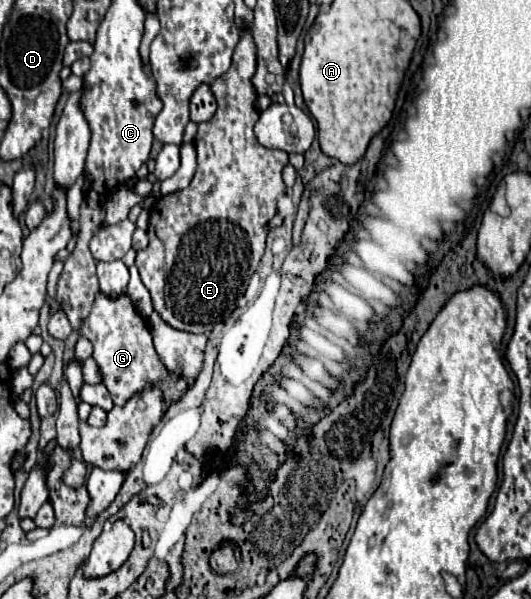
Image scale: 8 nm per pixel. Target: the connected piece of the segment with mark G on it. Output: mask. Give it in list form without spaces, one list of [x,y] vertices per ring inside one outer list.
[[[97,293],[89,317],[81,321],[79,333],[91,341],[93,359],[101,369],[103,385],[109,389],[115,405],[125,405],[133,393],[141,393],[141,389],[149,389],[149,385],[157,385],[157,389],[161,389],[165,403],[179,401],[189,389],[189,383],[183,377],[161,365],[161,357],[157,357],[157,351],[153,349],[147,321],[137,313],[129,295],[109,299],[103,293]]]

